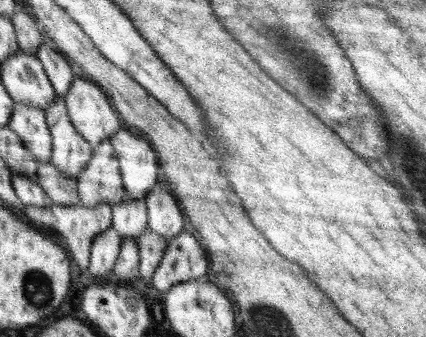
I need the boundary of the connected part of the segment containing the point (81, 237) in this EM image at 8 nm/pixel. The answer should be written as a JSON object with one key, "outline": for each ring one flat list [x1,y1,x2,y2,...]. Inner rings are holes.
{"outline":[[107,203,95,205,95,207,83,207,83,205,55,205,51,207,25,206,24,217,35,223,35,227,42,231,51,231,53,235,59,235,59,241,67,247,71,253,71,259,75,259,76,267,85,271,90,264,90,249,93,239,107,231,112,226,112,207]]}

